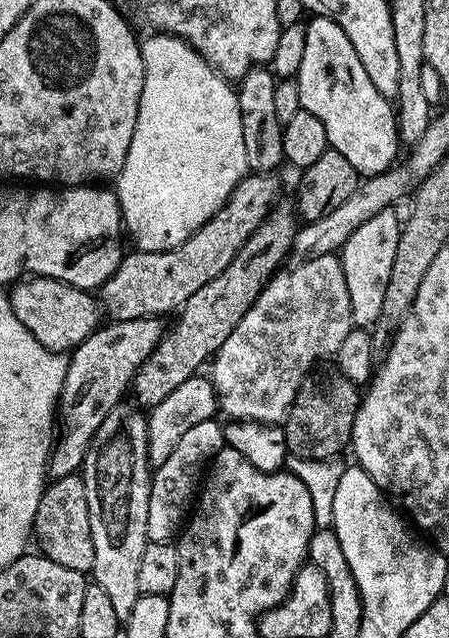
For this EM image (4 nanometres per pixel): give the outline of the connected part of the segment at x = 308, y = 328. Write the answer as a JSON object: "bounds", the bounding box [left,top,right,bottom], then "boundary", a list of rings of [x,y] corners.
{"bounds":[210,254,354,423],"boundary":[[[323,254],[295,264],[297,266],[293,270],[284,268],[273,274],[258,300],[254,300],[250,312],[238,320],[238,328],[226,336],[226,344],[222,344],[222,348],[218,348],[211,359],[210,377],[216,389],[216,401],[219,409],[229,414],[229,419],[237,422],[283,423],[288,409],[294,404],[299,386],[313,373],[312,365],[323,358],[335,356],[342,340],[346,340],[346,336],[350,336],[354,329],[350,292],[346,289],[346,278],[339,257],[336,254]]]}

